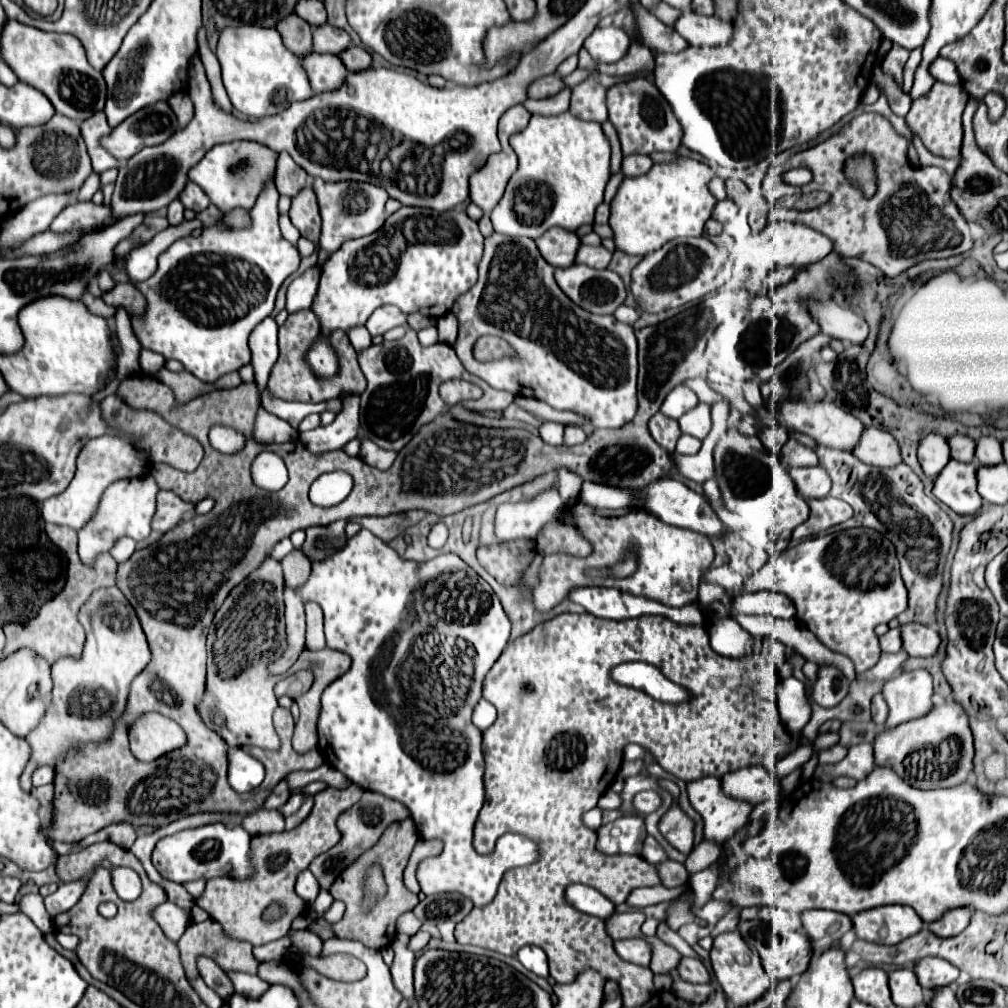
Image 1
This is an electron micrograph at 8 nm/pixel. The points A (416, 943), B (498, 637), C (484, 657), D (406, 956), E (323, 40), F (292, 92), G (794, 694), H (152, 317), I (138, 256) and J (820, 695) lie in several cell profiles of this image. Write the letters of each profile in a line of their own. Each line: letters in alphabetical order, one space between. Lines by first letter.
A
B C
D
E
F
G
H
I
J

